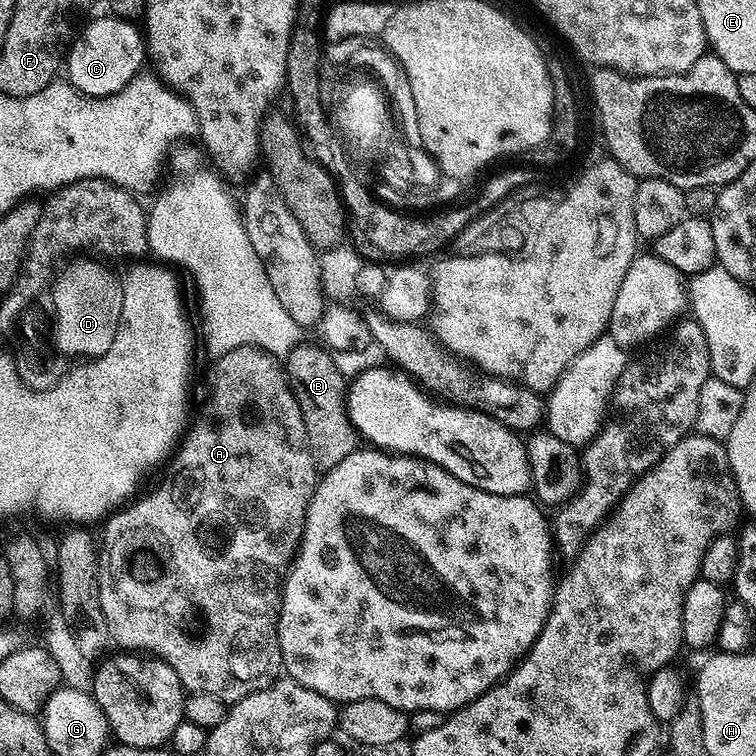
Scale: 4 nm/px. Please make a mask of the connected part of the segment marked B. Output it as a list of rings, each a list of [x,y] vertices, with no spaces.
[[[302,340],[296,344],[294,350],[285,357],[284,369],[288,384],[291,386],[295,400],[299,404],[299,410],[303,414],[303,424],[307,427],[309,452],[313,455],[317,467],[327,470],[337,465],[342,458],[346,458],[346,455],[355,451],[358,436],[348,418],[346,401],[347,379],[344,380],[344,376],[338,368],[334,360],[336,359],[335,355],[323,345],[316,344],[307,342],[307,340]]]

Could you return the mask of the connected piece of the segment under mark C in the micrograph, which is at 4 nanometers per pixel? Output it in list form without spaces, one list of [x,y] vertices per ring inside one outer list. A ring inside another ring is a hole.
[[[104,14],[77,33],[69,45],[64,70],[67,83],[84,96],[104,97],[124,88],[143,69],[144,60],[146,62],[146,40],[139,25]]]

